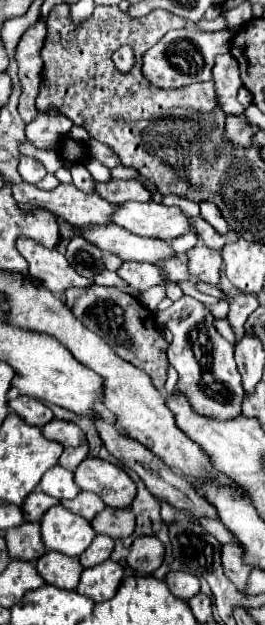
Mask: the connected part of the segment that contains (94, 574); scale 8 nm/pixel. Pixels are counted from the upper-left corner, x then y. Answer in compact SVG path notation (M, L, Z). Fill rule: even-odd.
M111 559L89 567L81 573L81 581L77 591L85 597L91 597L95 603L111 599L123 579L123 567Z

